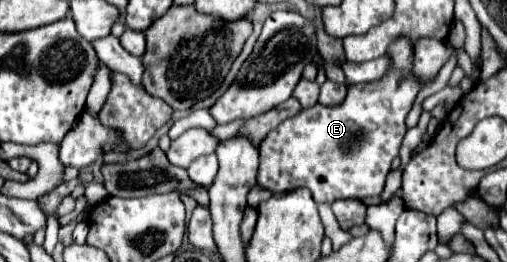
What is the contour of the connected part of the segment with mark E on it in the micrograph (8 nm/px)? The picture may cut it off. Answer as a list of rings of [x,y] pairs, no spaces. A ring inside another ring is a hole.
[[[402,38],[390,44],[388,54],[392,56],[394,66],[382,80],[350,86],[344,102],[338,106],[316,104],[312,108],[304,108],[298,116],[284,120],[262,140],[258,186],[268,188],[272,194],[290,192],[302,186],[312,192],[316,202],[334,202],[338,198],[368,198],[378,196],[384,190],[386,174],[392,168],[392,160],[398,156],[400,142],[406,134],[404,118],[410,112],[416,94],[420,92],[420,84],[410,72],[414,52],[408,40]]]

